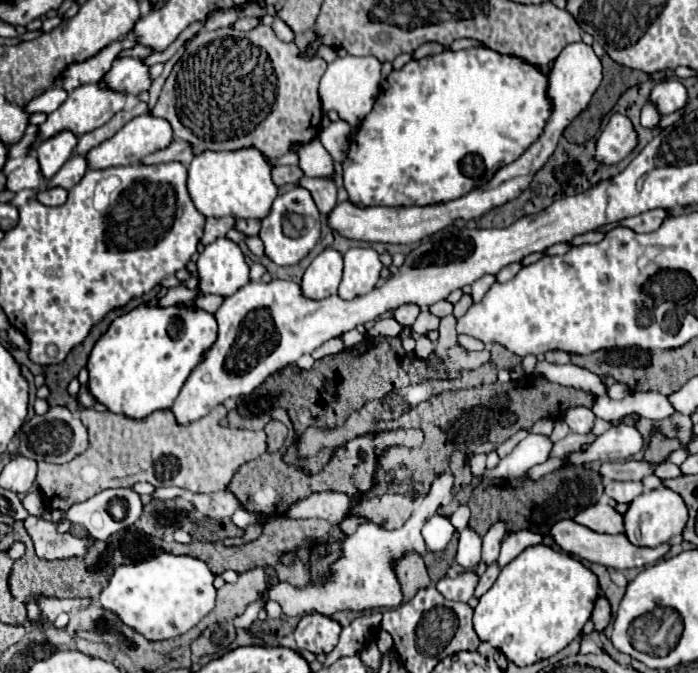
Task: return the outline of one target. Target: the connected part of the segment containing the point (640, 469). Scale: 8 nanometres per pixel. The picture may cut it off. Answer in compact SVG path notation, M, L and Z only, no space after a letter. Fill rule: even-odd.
M626 460L626 462L604 462L600 466L600 474L612 480L642 480L652 474L656 464L646 460Z

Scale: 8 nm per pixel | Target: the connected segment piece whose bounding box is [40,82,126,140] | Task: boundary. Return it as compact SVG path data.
M102 82L78 86L72 94L68 94L66 102L58 110L48 114L48 120L40 126L40 138L46 140L62 130L72 130L76 136L82 136L84 132L90 132L106 124L116 112L124 108L124 102L126 102L126 92L114 92L114 88L106 88L106 84Z

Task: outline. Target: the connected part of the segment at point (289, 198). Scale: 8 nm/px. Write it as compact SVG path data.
M306 188L284 190L272 204L272 210L266 218L262 218L260 238L264 242L266 256L278 266L298 264L318 242L320 238L320 212Z

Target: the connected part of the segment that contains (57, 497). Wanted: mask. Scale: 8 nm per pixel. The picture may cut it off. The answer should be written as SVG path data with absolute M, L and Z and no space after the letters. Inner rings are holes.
M222 404L188 426L178 426L170 410L158 410L142 420L134 420L122 414L86 408L80 412L80 420L88 428L88 450L66 464L40 462L36 478L38 488L44 492L48 508L62 510L106 488L128 488L136 482L148 482L156 488L178 486L190 492L224 490L244 462L266 452L266 432L226 428L220 424L222 418L226 418L226 408Z

